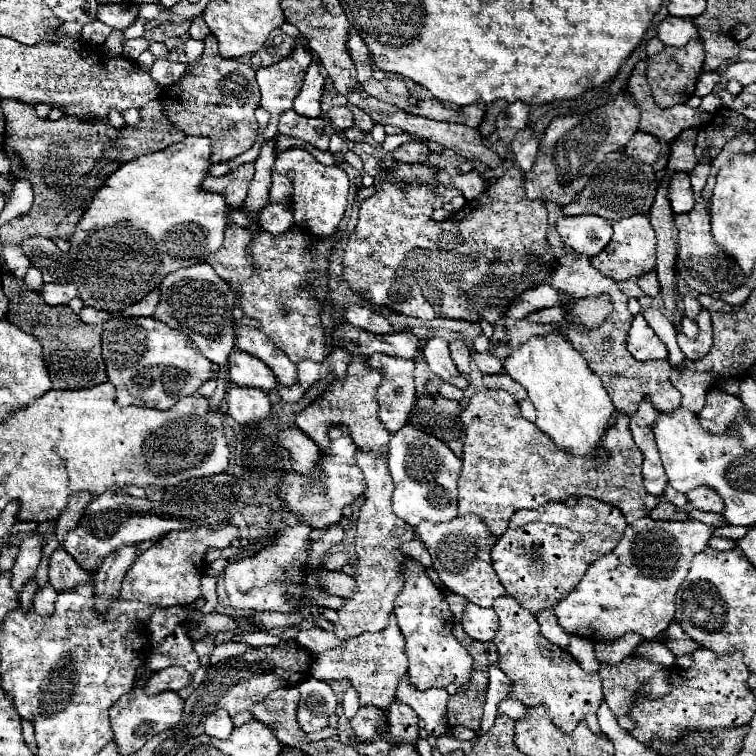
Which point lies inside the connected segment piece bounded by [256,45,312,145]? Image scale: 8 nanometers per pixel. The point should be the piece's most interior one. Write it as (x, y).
(279, 84)

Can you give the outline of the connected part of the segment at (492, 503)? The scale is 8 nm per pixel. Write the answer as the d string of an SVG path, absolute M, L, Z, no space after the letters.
M480 391L474 393L468 403L464 405L464 413L460 415L464 425L466 441L462 453L462 475L458 481L458 513L476 513L488 525L490 533L500 537L508 529L510 517L518 509L536 509L548 501L566 501L568 497L594 497L600 501L608 501L616 505L624 515L626 521L632 523L640 517L648 517L650 509L656 507L660 501L658 497L650 495L642 485L642 451L632 441L628 433L628 417L618 417L618 423L608 429L600 441L600 447L608 453L608 459L596 463L594 455L586 457L572 457L568 451L558 449L546 433L542 433L534 423L526 421L520 415L520 407L514 397L506 391Z

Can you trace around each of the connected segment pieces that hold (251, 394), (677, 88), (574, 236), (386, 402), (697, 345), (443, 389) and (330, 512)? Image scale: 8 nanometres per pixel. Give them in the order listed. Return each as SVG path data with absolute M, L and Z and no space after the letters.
M230 385L226 391L226 407L228 415L238 423L254 423L262 421L270 415L268 395L258 387L240 387Z
M698 39L688 41L684 47L666 47L660 53L648 57L646 75L656 105L660 109L666 109L690 99L694 93L696 77L702 73L702 65L704 65L704 45Z
M598 215L560 217L556 221L556 231L564 245L588 259L596 257L612 239L612 223Z
M376 353L368 361L386 371L386 377L378 387L378 419L394 435L406 425L416 401L414 361L384 353Z
M706 309L698 313L696 325L698 325L696 339L686 337L684 333L678 333L678 347L692 361L702 359L710 351L710 345L712 345L712 325L710 325L710 313Z
M442 383L440 385L440 395L446 399L454 399L454 401L464 401L464 391L460 391L458 387L450 385L450 383Z
M332 425L328 429L328 437L330 437L330 447L326 451L320 451L320 461L316 471L312 471L310 477L288 471L280 479L276 491L276 495L284 501L284 505L298 519L304 519L308 525L312 525L312 529L324 529L328 525L336 525L342 517L342 509L364 493L364 483L366 483L354 457L356 445L350 437L350 431L344 425Z

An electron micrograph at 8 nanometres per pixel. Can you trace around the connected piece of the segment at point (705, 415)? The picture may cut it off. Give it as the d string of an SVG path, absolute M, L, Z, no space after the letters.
M716 387L708 391L706 405L698 413L698 417L708 431L726 433L726 425L736 417L736 413L740 413L740 409L742 409L742 401L738 397L728 395L726 391Z

